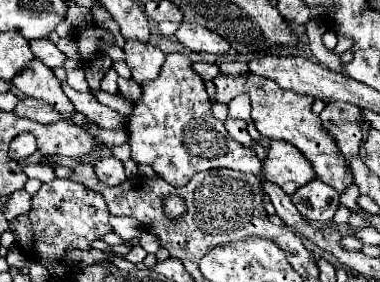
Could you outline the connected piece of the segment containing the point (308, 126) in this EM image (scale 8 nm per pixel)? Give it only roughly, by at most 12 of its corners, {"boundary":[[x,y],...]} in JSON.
{"boundary":[[218,74],[216,102],[248,94],[270,140],[294,144],[318,180],[352,184],[334,140],[310,110],[314,98],[256,74]]}

